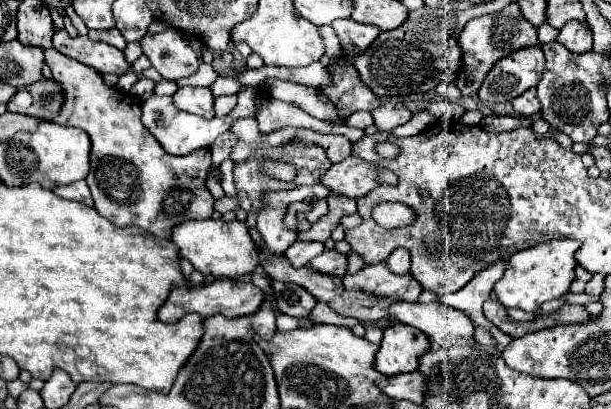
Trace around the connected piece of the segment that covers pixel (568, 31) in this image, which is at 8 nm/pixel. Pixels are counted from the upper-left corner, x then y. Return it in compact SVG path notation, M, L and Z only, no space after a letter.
M569 21L561 27L557 41L573 53L585 53L593 45L593 33L591 33L591 27L587 23Z

